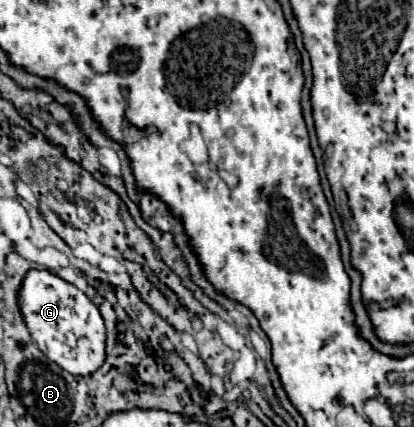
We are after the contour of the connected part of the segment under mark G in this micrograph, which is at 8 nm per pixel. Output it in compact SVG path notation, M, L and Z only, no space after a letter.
M30 270L22 284L20 308L38 348L74 376L94 374L106 360L106 326L96 304L76 286L48 270Z

